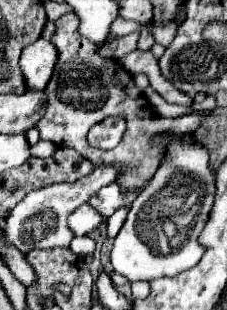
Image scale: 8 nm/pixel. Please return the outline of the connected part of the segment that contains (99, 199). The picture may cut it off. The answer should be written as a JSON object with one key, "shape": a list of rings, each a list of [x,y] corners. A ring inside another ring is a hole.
{"shape":[[[110,183],[110,185],[102,187],[102,189],[94,195],[94,199],[90,201],[90,205],[96,205],[98,211],[102,211],[102,213],[106,213],[106,215],[110,217],[118,207],[122,207],[122,205],[128,207],[128,205],[132,203],[134,195],[138,195],[138,193],[132,193],[130,197],[122,197],[122,193],[118,191],[116,183]]]}

